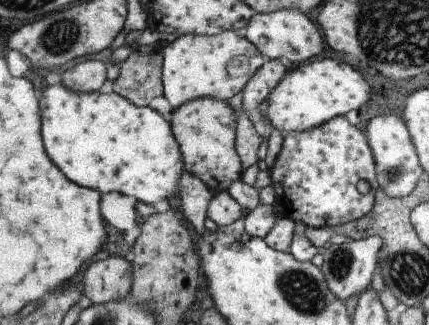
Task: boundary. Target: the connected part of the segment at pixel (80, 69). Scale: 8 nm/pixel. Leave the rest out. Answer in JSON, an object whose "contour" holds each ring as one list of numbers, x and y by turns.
{"contour":[[86,60,61,73,59,81,66,88,78,93,96,92,106,80,105,73,105,63]]}

